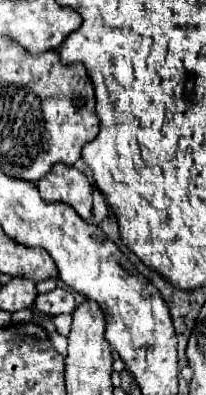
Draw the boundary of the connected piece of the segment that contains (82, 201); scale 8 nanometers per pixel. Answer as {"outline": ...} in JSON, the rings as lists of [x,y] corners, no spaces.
{"outline":[[[56,164],[48,176],[38,180],[38,190],[46,202],[64,202],[72,206],[84,220],[92,212],[92,186],[78,168]]]}

